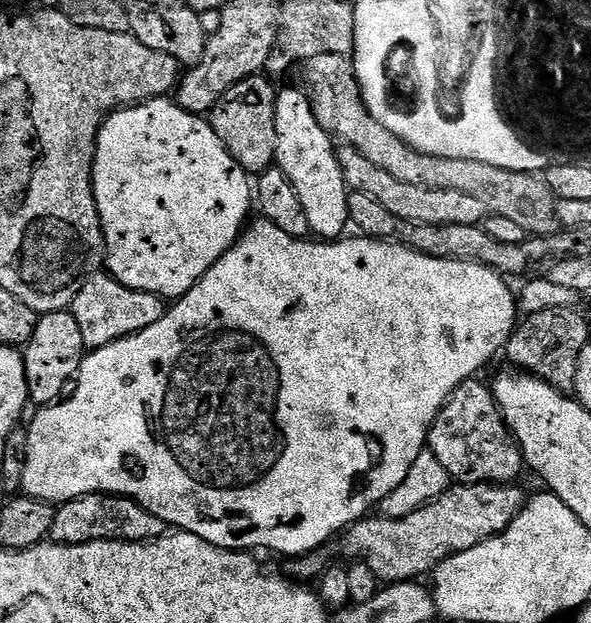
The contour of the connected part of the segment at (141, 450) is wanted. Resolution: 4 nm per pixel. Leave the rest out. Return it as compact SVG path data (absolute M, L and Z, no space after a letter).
M259 217L257 221L251 221L243 229L233 248L183 298L177 299L167 309L166 315L160 320L156 320L156 324L152 324L152 328L144 328L139 334L121 338L99 350L89 351L82 359L82 369L78 371L76 385L73 387L73 390L75 389L74 395L72 395L72 390L65 400L59 400L37 411L38 415L31 420L30 426L28 425L26 430L28 452L26 453L24 480L21 489L21 493L25 497L51 504L61 504L71 502L73 498L83 498L89 494L117 494L120 498L131 498L133 502L140 503L145 510L152 512L152 516L160 516L160 520L165 522L167 527L184 534L195 534L200 536L200 540L225 550L258 552L258 549L263 546L264 549L271 550L274 554L305 556L321 551L323 549L321 546L333 534L339 533L338 535L341 535L355 522L367 517L371 513L370 506L377 507L389 494L396 492L396 488L400 488L400 484L404 484L404 476L408 476L412 464L416 464L416 456L420 456L422 451L427 449L430 425L436 420L440 408L444 408L444 404L450 399L452 392L456 392L456 388L460 388L460 384L464 384L469 378L475 377L479 373L477 370L484 369L497 354L499 357L505 351L506 342L520 321L515 291L510 291L510 286L506 283L509 281L497 270L479 262L428 256L407 246L398 246L395 242L378 242L374 238L365 236L353 236L354 238L346 236L341 240L299 240L288 236L288 232L280 232L280 228L276 228L276 224L272 224L266 218Z

